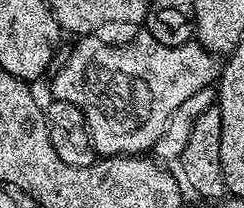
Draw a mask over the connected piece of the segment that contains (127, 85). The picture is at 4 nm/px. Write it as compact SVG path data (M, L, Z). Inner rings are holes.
M88 34L72 44L66 66L51 77L52 96L82 110L97 157L134 156L156 145L166 122L186 102L217 79L222 64L198 42L166 46L141 34L129 44L107 44ZM212 80L212 81L211 81Z

